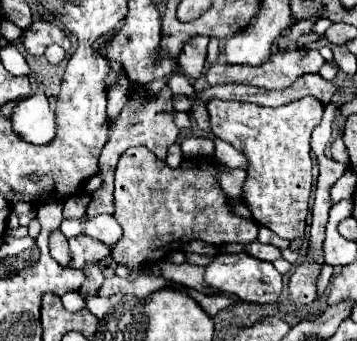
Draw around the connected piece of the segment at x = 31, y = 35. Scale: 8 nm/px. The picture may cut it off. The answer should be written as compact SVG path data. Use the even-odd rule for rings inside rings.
M42 20L36 22L36 24L32 24L30 30L24 32L22 40L24 40L26 50L28 50L32 56L36 56L36 48L38 48L38 50L44 50L44 48L48 48L50 44L62 46L66 52L70 50L70 40L68 40L68 36L66 36L60 28L56 28L54 24L48 24L48 22L42 22Z

